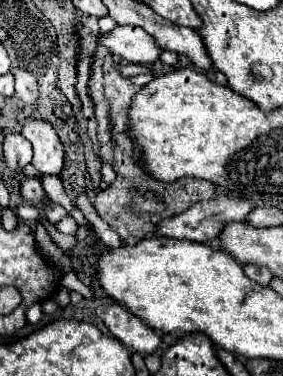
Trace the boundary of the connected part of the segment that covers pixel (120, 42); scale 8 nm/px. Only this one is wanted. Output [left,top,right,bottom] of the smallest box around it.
[98,26,162,64]

